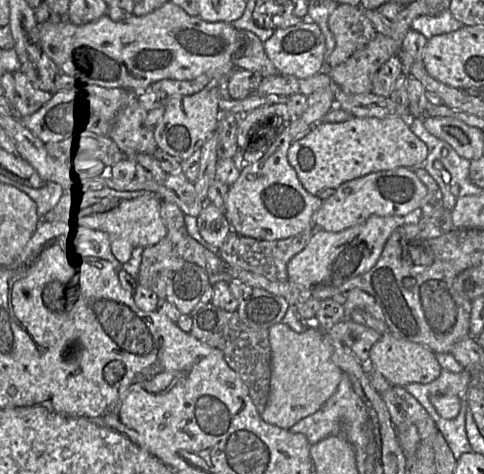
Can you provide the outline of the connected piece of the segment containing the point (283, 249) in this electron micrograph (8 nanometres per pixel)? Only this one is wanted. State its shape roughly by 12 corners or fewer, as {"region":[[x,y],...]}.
{"region":[[318,229],[273,241],[232,231],[217,254],[232,268],[287,281]]}

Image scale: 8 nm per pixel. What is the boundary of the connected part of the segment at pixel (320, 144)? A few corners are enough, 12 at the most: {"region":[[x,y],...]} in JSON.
{"region":[[403,116],[319,122],[287,158],[322,201],[345,182],[418,168]]}

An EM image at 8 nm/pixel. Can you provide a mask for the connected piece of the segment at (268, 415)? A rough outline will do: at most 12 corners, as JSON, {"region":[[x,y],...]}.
{"region":[[268,330],[260,416],[289,430],[320,409],[343,371],[320,330]]}

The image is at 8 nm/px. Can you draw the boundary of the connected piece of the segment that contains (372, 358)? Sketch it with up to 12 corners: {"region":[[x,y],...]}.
{"region":[[386,332],[367,366],[391,385],[426,384],[442,372],[436,354]]}

